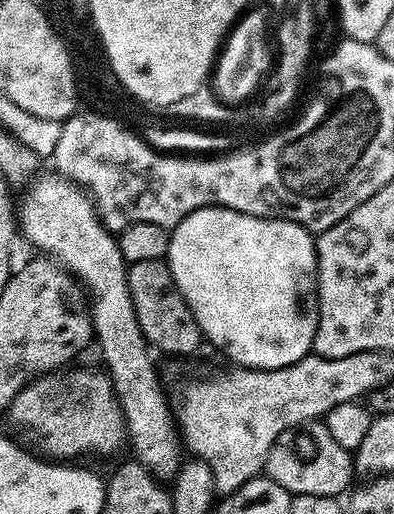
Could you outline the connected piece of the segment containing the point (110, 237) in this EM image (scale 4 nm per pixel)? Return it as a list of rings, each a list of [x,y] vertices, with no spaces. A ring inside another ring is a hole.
[[[37,174],[27,184],[28,192],[24,200],[18,203],[18,227],[24,235],[37,247],[37,252],[51,257],[63,265],[82,284],[89,300],[92,313],[92,329],[95,342],[100,342],[100,355],[104,358],[103,366],[106,374],[112,380],[112,388],[116,390],[116,399],[124,414],[124,430],[130,451],[134,454],[135,462],[143,465],[150,474],[161,481],[172,481],[179,472],[182,462],[182,435],[178,430],[173,404],[166,394],[166,387],[160,384],[160,375],[156,372],[156,363],[152,360],[153,352],[148,346],[146,337],[138,325],[138,317],[134,313],[134,301],[128,288],[129,264],[124,262],[120,252],[117,236],[108,231],[100,222],[92,196],[70,179],[59,174]]]

